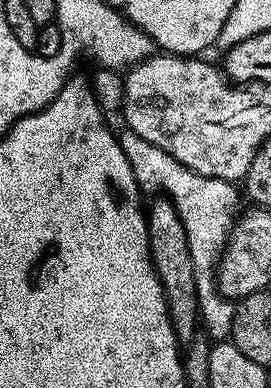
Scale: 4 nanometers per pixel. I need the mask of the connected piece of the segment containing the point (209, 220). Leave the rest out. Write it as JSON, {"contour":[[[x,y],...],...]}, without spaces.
{"contour":[[[125,130],[125,133],[120,133],[119,139],[121,141],[121,149],[123,154],[127,154],[127,158],[131,162],[131,170],[135,174],[137,179],[137,187],[141,189],[142,193],[149,194],[149,192],[157,192],[164,194],[168,199],[172,200],[175,210],[179,214],[179,218],[183,222],[183,226],[187,230],[187,246],[191,246],[191,262],[195,266],[195,282],[197,283],[197,307],[199,309],[200,319],[203,321],[204,331],[207,333],[208,339],[213,342],[221,342],[228,337],[229,331],[231,330],[231,322],[233,321],[233,309],[235,307],[234,301],[229,300],[221,293],[217,288],[217,264],[221,261],[221,251],[225,249],[225,244],[229,240],[229,233],[233,230],[233,225],[239,215],[239,207],[237,208],[237,192],[239,196],[239,188],[236,183],[228,180],[220,180],[219,178],[211,178],[210,176],[200,176],[198,172],[193,172],[187,166],[183,166],[183,162],[179,162],[171,154],[167,154],[164,147],[160,143],[152,144],[149,138],[145,136],[137,136],[132,130]]]}

